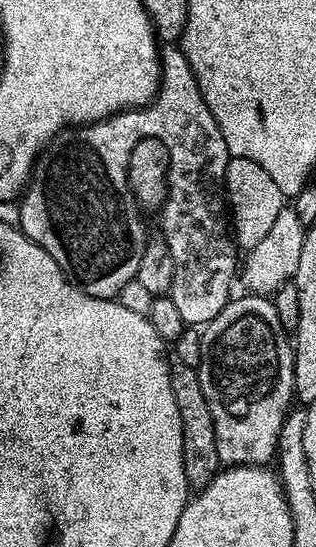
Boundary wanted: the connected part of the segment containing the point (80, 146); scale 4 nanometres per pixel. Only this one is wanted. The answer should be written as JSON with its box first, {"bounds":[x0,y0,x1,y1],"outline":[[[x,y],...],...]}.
{"bounds":[18,44,240,327],"outline":[[[163,44],[160,49],[160,60],[162,63],[162,83],[158,87],[158,96],[148,105],[142,106],[140,109],[124,109],[121,113],[115,113],[113,117],[105,117],[103,121],[94,121],[91,125],[79,125],[77,127],[67,127],[47,144],[42,150],[39,158],[34,163],[34,172],[20,197],[18,210],[20,211],[20,219],[18,225],[22,233],[32,239],[40,247],[44,247],[44,251],[48,251],[48,255],[52,255],[52,259],[56,259],[58,266],[65,271],[88,295],[93,297],[117,298],[120,287],[124,287],[124,283],[135,280],[138,276],[138,268],[140,267],[140,255],[144,255],[144,247],[148,240],[146,229],[142,226],[143,214],[138,208],[138,202],[134,200],[134,194],[130,192],[130,180],[128,179],[128,159],[132,155],[132,147],[135,141],[144,139],[145,137],[161,137],[165,139],[166,146],[170,152],[170,188],[166,194],[166,204],[160,210],[162,216],[162,233],[166,245],[170,248],[172,259],[176,263],[176,275],[172,279],[172,287],[168,296],[172,299],[172,303],[176,303],[176,308],[180,310],[180,319],[184,319],[187,326],[204,327],[212,319],[216,319],[216,315],[220,315],[220,311],[231,300],[230,284],[236,281],[236,274],[240,269],[240,253],[236,248],[236,242],[232,236],[231,226],[228,224],[228,202],[226,200],[226,168],[230,162],[230,152],[224,143],[224,135],[220,135],[220,127],[216,123],[216,119],[212,119],[212,111],[208,111],[208,103],[204,103],[204,95],[200,95],[200,87],[196,83],[196,75],[192,71],[192,67],[188,63],[188,59],[182,54],[181,48],[177,44]]]}

